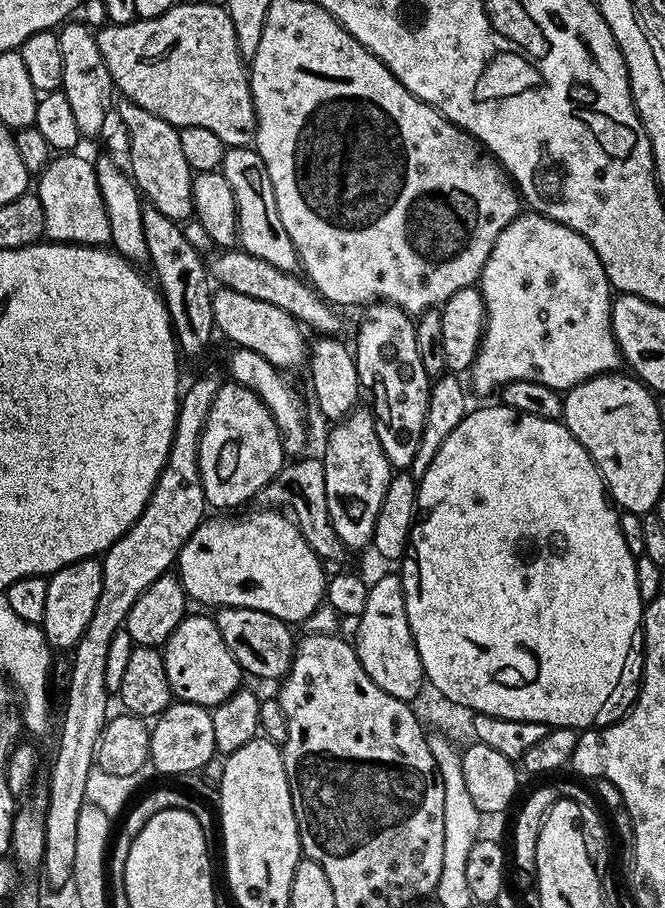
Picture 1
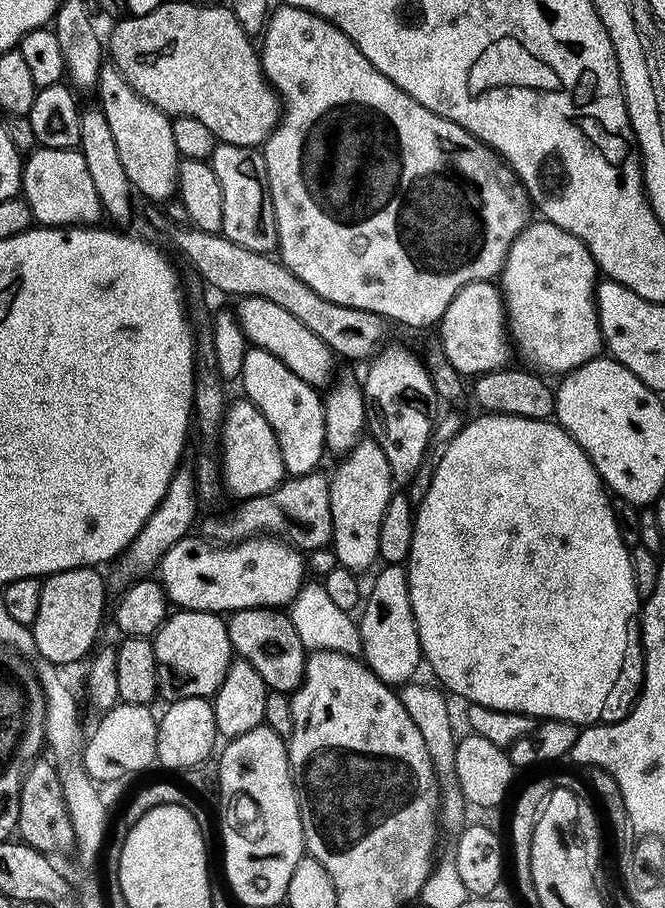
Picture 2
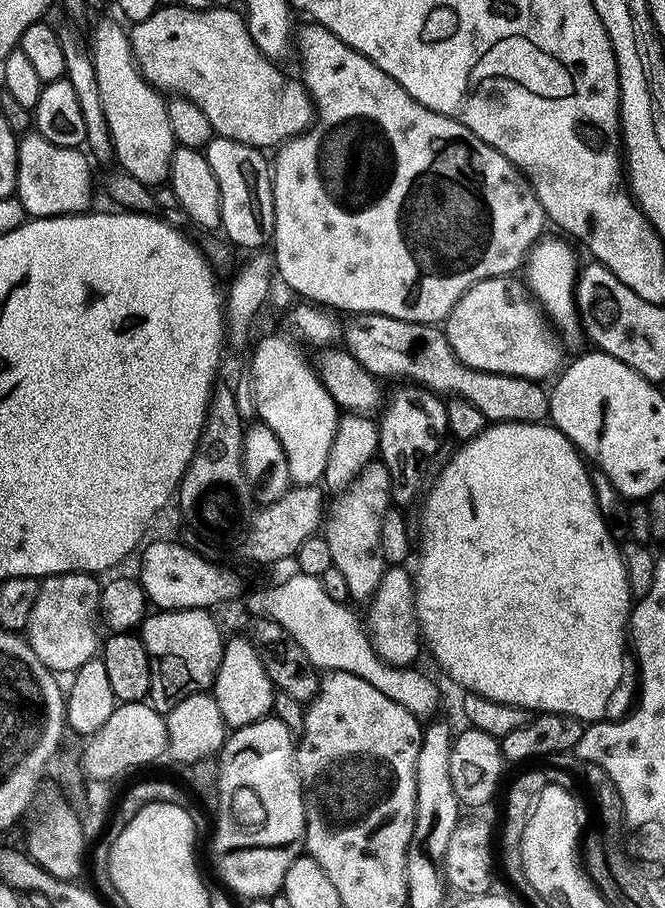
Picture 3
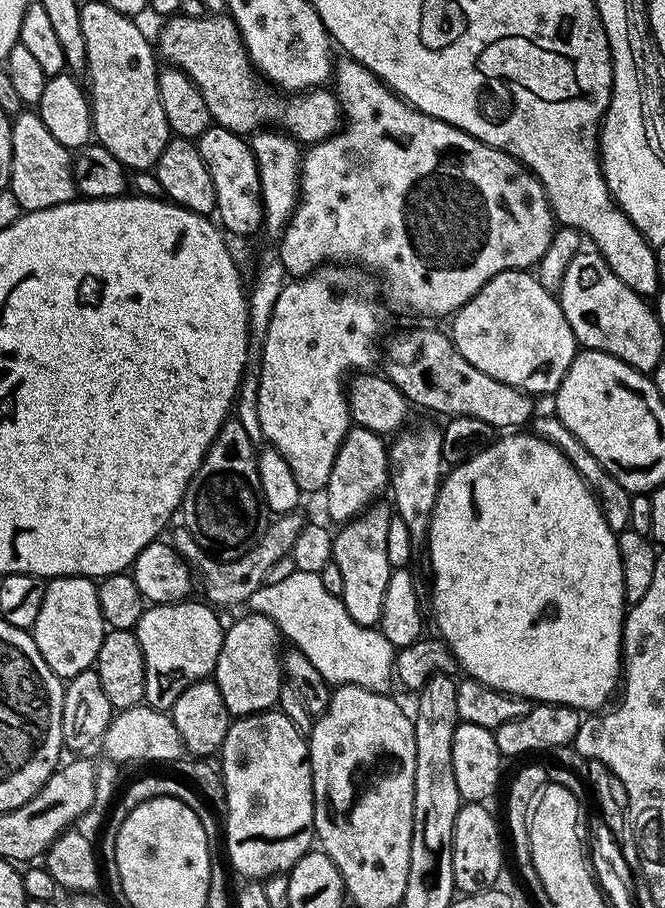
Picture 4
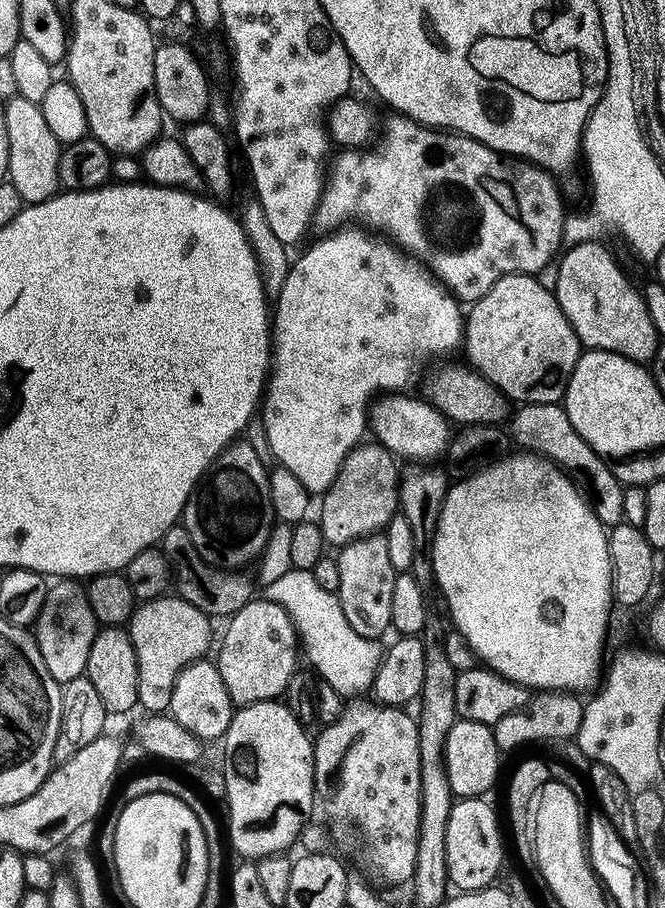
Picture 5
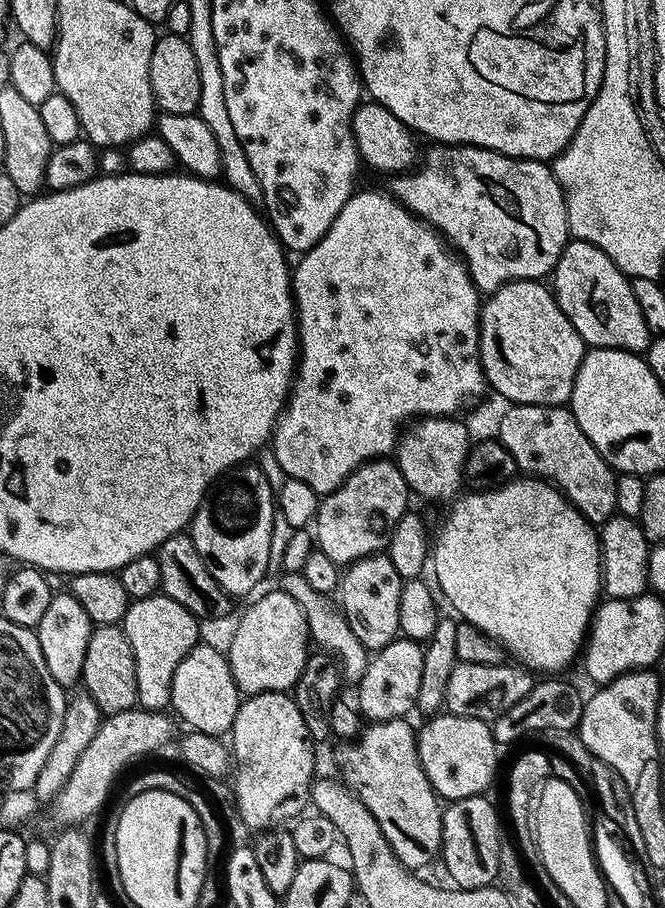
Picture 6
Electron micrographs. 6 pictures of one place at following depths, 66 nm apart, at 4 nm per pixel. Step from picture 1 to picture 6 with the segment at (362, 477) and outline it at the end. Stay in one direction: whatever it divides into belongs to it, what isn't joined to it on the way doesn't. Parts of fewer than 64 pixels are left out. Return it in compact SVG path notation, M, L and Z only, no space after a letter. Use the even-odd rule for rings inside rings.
M386 554L364 556L343 569L338 589L339 607L350 630L354 630L354 638L358 638L369 653L379 652L401 635L398 602L402 602L404 582L398 570L394 570L394 562L390 562Z

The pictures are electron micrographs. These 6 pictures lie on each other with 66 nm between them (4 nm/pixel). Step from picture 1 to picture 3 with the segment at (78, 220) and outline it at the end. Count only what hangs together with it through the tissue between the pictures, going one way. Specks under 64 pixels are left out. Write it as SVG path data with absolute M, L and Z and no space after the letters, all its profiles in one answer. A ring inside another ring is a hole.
M29 131L19 137L16 145L14 195L32 218L73 216L89 211L93 204L92 168L88 162L89 157L81 149L54 146L54 142L46 142L46 138L42 138L39 132Z

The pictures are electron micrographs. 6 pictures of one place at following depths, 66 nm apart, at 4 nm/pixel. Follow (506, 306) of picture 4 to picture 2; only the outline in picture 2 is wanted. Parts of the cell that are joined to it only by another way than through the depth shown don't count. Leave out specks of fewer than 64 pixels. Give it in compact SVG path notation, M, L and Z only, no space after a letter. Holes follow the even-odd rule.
M492 280L470 282L446 306L438 325L446 357L461 377L479 378L509 363L510 333L506 323L503 295Z

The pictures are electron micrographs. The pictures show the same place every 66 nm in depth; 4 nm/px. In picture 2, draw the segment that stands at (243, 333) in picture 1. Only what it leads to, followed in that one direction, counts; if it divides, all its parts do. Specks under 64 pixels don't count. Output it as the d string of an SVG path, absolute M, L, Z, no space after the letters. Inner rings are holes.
M257 296L243 297L237 304L239 306L235 309L236 320L251 347L274 354L282 362L286 362L286 366L290 366L290 370L294 370L294 374L298 374L302 382L317 390L323 389L333 379L332 349L326 346L326 342L322 342L322 338L318 338L318 334L306 330L306 326L302 326L302 322L294 318L294 314L289 314L282 306L275 305L269 299Z

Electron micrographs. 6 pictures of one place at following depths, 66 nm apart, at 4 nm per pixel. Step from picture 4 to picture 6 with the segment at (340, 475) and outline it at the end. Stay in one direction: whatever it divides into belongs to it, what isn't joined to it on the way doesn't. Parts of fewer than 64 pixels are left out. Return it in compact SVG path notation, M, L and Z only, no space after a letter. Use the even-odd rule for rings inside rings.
M377 458L355 468L337 492L323 497L314 521L314 544L335 564L347 566L364 556L387 549L398 518L409 511L410 489L400 468L391 459Z

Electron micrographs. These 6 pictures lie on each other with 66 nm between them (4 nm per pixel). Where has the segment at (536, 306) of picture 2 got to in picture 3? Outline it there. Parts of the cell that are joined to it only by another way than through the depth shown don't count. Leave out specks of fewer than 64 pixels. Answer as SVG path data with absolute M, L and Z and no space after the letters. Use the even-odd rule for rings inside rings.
M545 235L528 251L528 259L522 265L522 280L534 297L535 303L542 309L543 315L550 321L551 327L557 333L560 331L568 340L581 339L582 325L580 314L576 311L576 252L567 239L556 236Z

